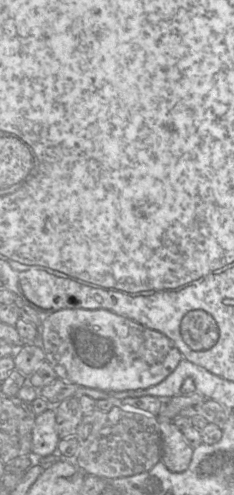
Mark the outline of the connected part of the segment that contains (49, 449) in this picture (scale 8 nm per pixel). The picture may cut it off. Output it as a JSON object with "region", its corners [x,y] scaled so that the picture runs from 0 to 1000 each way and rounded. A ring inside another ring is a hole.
{"region":[[[226,822],[154,840],[137,881],[132,919],[197,923],[244,909],[256,885],[239,871],[239,836]]]}

